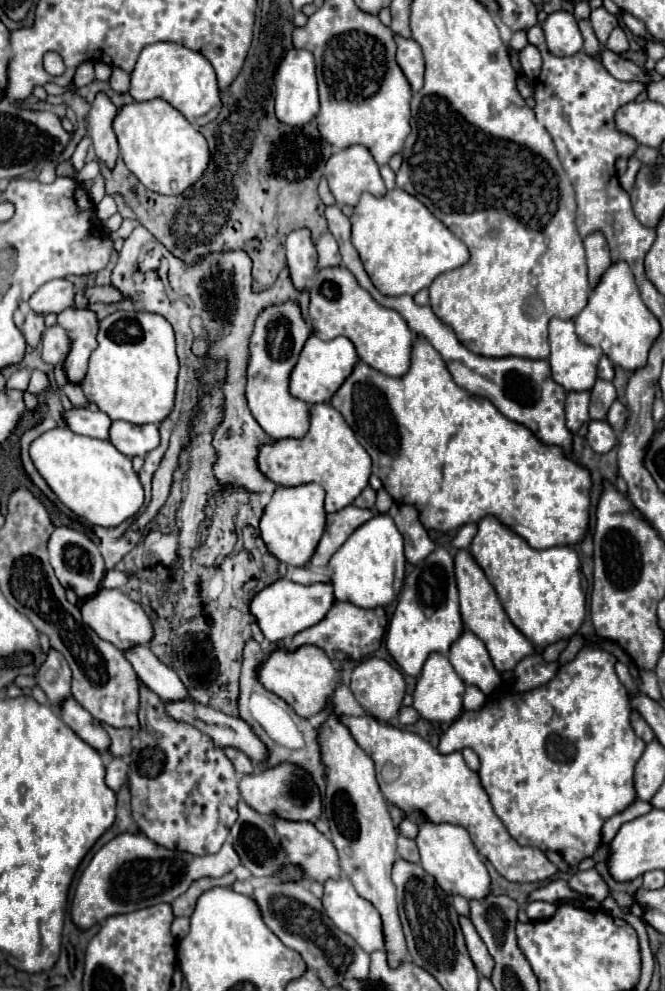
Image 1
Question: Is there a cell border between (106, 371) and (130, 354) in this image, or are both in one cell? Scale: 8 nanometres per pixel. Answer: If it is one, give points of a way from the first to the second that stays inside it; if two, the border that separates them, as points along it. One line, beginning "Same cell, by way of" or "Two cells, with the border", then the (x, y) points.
Same cell, by way of (118, 360)

